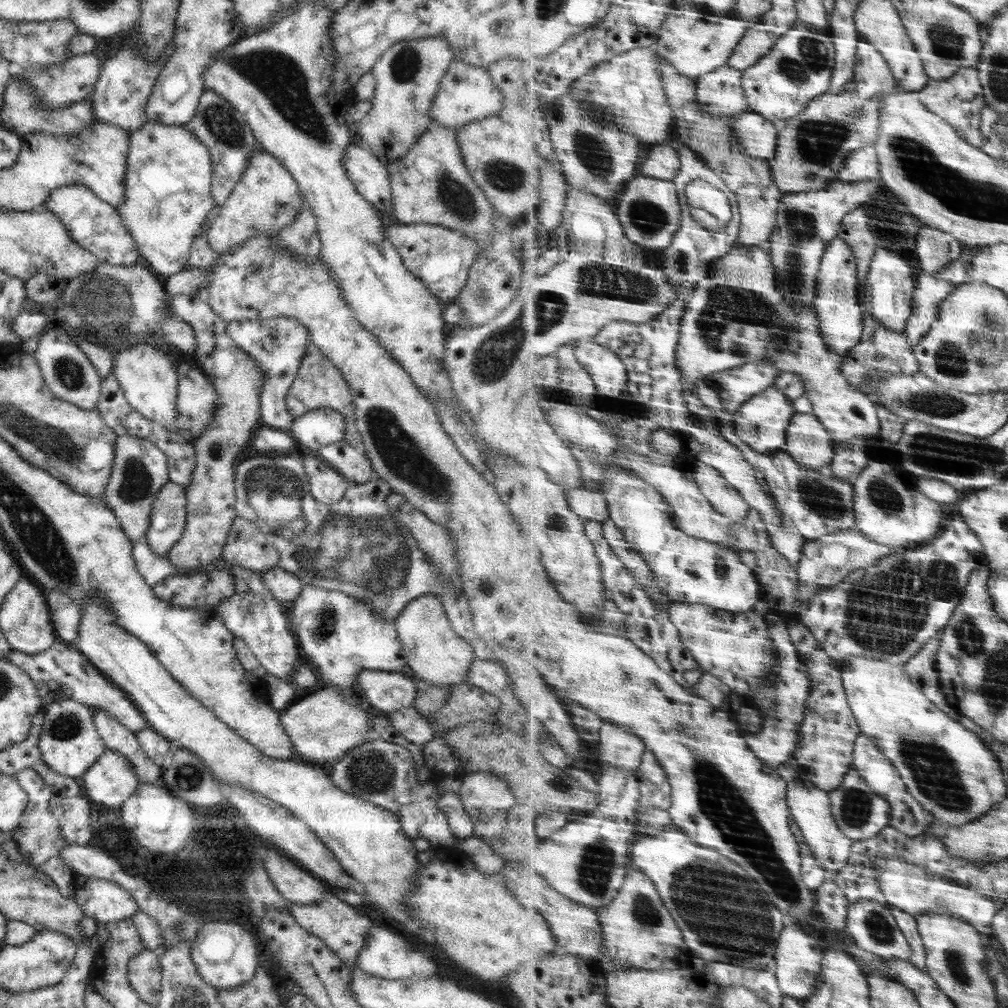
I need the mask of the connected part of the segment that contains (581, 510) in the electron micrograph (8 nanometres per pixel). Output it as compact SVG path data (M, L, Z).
M569 488L566 489L572 510L583 516L584 520L604 522L611 518L609 501L604 492L595 493L590 489Z

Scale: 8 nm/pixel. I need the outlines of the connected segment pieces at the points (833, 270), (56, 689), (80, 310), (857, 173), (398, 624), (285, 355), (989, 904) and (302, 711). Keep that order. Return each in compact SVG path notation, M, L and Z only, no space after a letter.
M838 237L830 243L824 255L815 306L819 312L819 325L823 330L824 340L828 348L840 356L845 357L854 347L857 347L865 333L866 318L860 299L862 295L860 286L856 255L851 244Z
M58 638L52 647L34 656L13 650L5 656L5 659L30 676L41 698L48 698L50 702L61 699L75 700L91 707L93 711L103 710L108 716L113 716L134 733L149 727L148 721L129 696L106 678L84 656L84 653L74 648L72 644L64 643Z
M101 263L96 270L81 274L76 278L70 278L64 282L63 294L56 306L56 320L60 318L60 324L67 324L75 328L82 328L84 333L91 332L100 340L99 343L117 353L121 348L136 342L145 342L144 336L162 336L166 344L180 348L180 352L190 354L195 352L195 332L190 323L184 322L173 314L170 307L170 299L166 296L165 283L162 276L154 274L148 267L141 265L123 265Z
M870 145L854 151L849 156L846 167L838 175L840 180L849 183L881 179L881 163L877 148Z
M425 594L408 601L403 611L395 618L394 625L408 666L416 678L444 688L460 682L470 683L467 677L468 669L477 656L468 641L454 632L443 604L436 595Z
M291 316L267 318L266 320L243 318L242 320L230 321L226 328L227 335L235 342L235 345L247 352L258 363L262 373L266 375L262 394L260 394L262 424L285 432L290 430L292 424L296 422L296 418L286 409L286 397L292 382L296 380L302 357L311 344L308 329L299 320Z
M882 857L882 860L876 859L876 862L878 862L876 872L880 876L878 883L882 884L882 892L884 892L884 896L890 904L900 906L902 910L906 910L914 916L932 912L936 908L938 910L950 910L952 914L964 918L968 923L976 924L976 928L979 928L980 932L988 935L993 934L993 923L1001 910L992 898L976 892L970 886L958 884L950 878L944 878L944 876L938 876L938 874L932 876L926 868L920 868L920 866L900 857Z
M324 687L314 693L309 693L295 703L292 703L280 714L282 726L289 736L298 759L308 763L332 762L343 758L351 748L374 739L370 736L370 723L372 709L362 707L357 702L348 703L339 693L330 687Z

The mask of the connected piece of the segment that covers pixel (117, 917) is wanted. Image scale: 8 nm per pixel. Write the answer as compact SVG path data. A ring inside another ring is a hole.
M96 878L86 879L86 884L76 890L74 899L84 911L84 917L99 924L126 920L140 911L137 902L124 888Z

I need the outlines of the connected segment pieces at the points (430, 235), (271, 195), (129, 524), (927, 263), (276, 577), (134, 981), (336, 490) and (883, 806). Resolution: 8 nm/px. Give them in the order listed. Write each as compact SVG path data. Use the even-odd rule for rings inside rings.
M430 223L392 224L385 231L407 271L419 278L440 300L454 302L468 280L477 254L477 242L456 229Z
M260 148L252 152L248 166L241 173L241 179L236 183L234 190L226 199L224 206L218 214L211 220L207 228L207 237L210 246L220 255L229 253L236 245L242 244L254 235L274 237L287 225L290 224L297 214L306 206L306 202L301 196L299 186L292 178L292 175L284 168L275 157L266 153Z
M121 435L114 447L111 475L105 488L105 500L120 521L126 536L136 542L144 539L149 525L152 502L161 486L169 481L166 455L152 442L131 435Z
M923 224L916 239L921 268L927 273L943 271L963 255L964 244L961 240L939 228Z
M278 565L262 572L261 579L281 606L284 602L293 601L300 594L301 580L295 574L280 568Z
M144 949L130 959L128 965L130 987L140 1000L150 1005L159 1003L161 992L161 966L158 952Z
M304 456L303 467L309 480L310 495L316 502L330 505L342 500L348 492L350 482L318 456Z
M858 770L848 772L844 782L835 791L831 791L831 799L840 828L851 836L854 842L872 839L892 824L892 804L880 796Z

